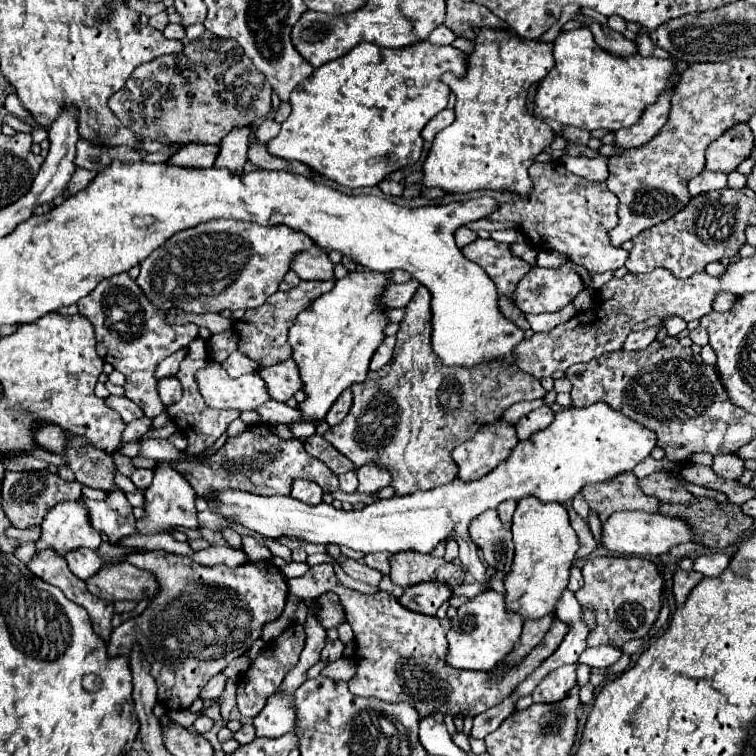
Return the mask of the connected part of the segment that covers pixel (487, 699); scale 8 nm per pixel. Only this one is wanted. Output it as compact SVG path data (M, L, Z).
M318 564L312 566L312 570L308 574L304 574L302 578L292 578L288 580L288 588L290 594L300 596L302 600L308 598L316 598L322 592L334 592L340 596L340 602L346 610L346 622L352 626L354 630L354 638L356 638L356 676L348 682L352 694L356 696L372 696L372 698L380 698L386 702L406 702L412 704L422 718L434 716L436 712L442 714L450 714L450 716L464 716L468 714L470 718L478 716L480 712L496 706L500 700L504 700L504 696L508 696L508 692L512 692L512 688L516 688L516 684L520 684L520 680L524 680L524 676L530 676L560 644L560 640L566 636L568 626L560 620L556 620L552 624L552 628L548 630L548 634L544 636L544 640L532 648L532 652L528 656L524 656L524 660L520 660L520 664L516 664L516 668L498 668L492 672L472 672L472 670L460 670L460 668L452 668L448 664L444 664L444 656L448 656L448 628L452 628L452 620L450 618L436 618L436 616L424 616L424 614L416 614L408 608L404 608L398 598L394 598L388 592L376 592L376 594L362 594L358 590L350 590L346 586L342 586L334 574L332 564Z

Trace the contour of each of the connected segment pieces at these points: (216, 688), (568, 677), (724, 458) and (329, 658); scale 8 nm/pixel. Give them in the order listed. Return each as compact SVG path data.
M218 674L218 676L214 676L214 678L206 684L206 688L202 690L200 698L202 698L202 700L206 700L206 698L218 698L218 696L224 692L224 686L226 686L226 678L224 678L224 674Z
M560 666L550 672L532 692L534 702L558 702L576 684L576 666Z
M722 454L714 458L712 470L722 478L740 478L744 472L744 462L734 454Z
M340 640L336 642L326 642L322 654L320 654L320 660L322 662L334 662L338 658L342 658L342 652L344 652L344 644Z

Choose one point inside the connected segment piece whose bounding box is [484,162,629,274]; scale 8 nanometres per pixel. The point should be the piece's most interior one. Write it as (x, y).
(565, 213)

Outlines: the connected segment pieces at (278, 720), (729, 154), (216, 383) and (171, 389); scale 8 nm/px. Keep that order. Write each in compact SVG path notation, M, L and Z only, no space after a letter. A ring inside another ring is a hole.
M276 692L268 698L264 710L254 718L254 728L256 728L256 736L264 736L264 738L274 738L274 736L282 736L286 732L290 732L294 728L296 722L296 704L292 704L292 696L290 692Z
M746 122L734 124L724 132L724 136L716 138L706 150L706 168L712 172L734 172L736 166L752 154L754 136Z
M210 362L208 368L196 372L196 382L204 402L216 410L256 410L270 398L264 380L256 372L232 378L218 362Z
M168 376L168 378L160 380L158 382L158 394L160 394L164 406L170 406L170 404L178 402L180 396L182 396L182 386L180 386L178 378L176 376Z

